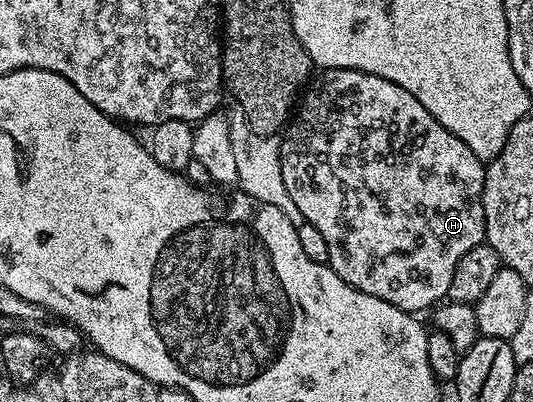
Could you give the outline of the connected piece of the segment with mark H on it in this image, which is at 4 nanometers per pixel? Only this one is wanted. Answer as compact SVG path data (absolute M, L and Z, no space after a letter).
M326 69L319 75L322 76L318 80L315 78L301 96L300 106L292 122L285 128L286 140L281 140L280 143L280 173L284 173L284 186L288 188L288 197L292 197L296 209L300 209L303 220L320 229L324 241L328 244L328 265L345 283L372 297L380 297L388 301L388 305L396 305L402 311L429 312L447 298L447 288L460 257L464 257L468 249L480 245L486 238L482 204L486 176L483 160L478 159L476 153L472 153L472 149L468 149L468 145L460 141L460 137L448 133L448 129L444 129L444 125L440 125L440 121L436 121L436 117L432 117L432 113L428 113L428 109L424 109L424 105L420 105L416 97L412 97L412 93L408 93L408 89L400 89L400 85L384 81L384 77L352 69Z

